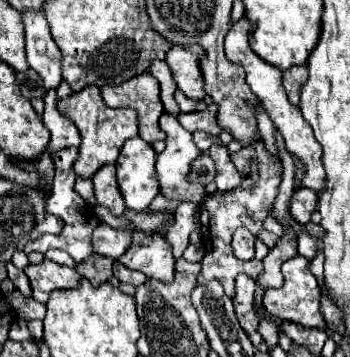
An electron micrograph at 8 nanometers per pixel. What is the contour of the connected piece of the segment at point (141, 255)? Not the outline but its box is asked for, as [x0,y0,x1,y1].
[117,233,175,281]

